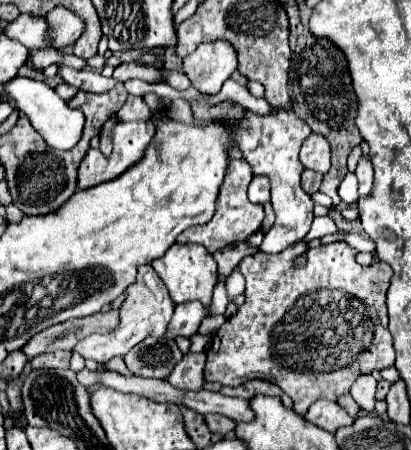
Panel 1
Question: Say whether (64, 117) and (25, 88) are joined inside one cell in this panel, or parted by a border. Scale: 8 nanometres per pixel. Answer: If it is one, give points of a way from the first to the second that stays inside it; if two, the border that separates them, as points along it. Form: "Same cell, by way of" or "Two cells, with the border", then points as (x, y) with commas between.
Same cell, by way of (43, 98)

